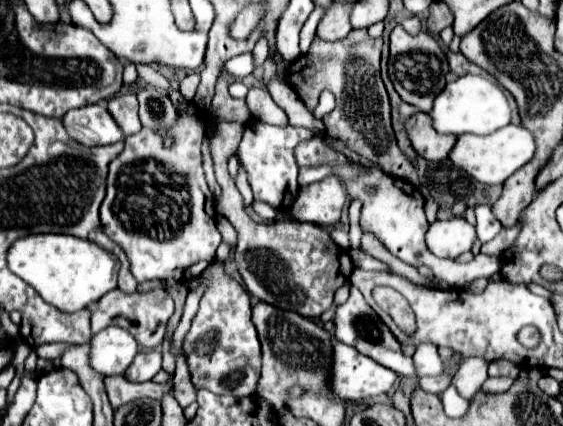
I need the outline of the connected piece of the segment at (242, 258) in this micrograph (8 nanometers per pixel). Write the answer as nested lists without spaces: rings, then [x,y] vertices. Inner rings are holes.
[[[218,123],[216,133],[210,139],[210,153],[214,159],[216,181],[222,187],[222,195],[216,201],[216,211],[234,225],[238,233],[236,243],[236,265],[246,283],[246,289],[258,299],[278,309],[296,311],[304,317],[314,319],[320,317],[328,307],[332,307],[332,299],[338,287],[342,287],[352,271],[354,263],[350,255],[334,243],[330,231],[312,223],[300,223],[294,219],[272,221],[272,223],[256,223],[242,207],[242,197],[228,175],[228,159],[238,149],[242,139],[244,125],[242,123]],[[340,255],[344,255],[344,269],[340,265]]]

